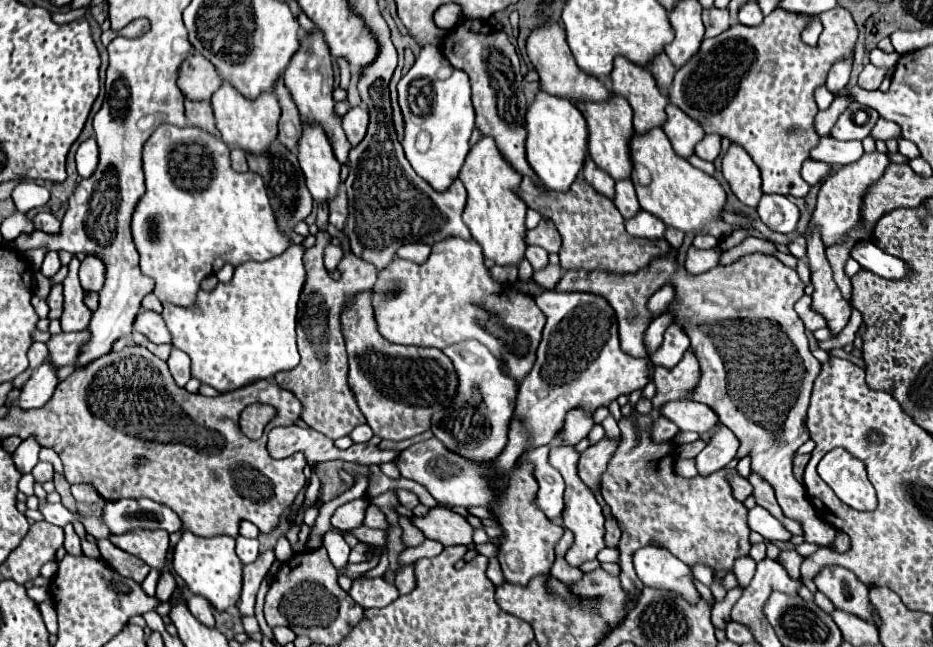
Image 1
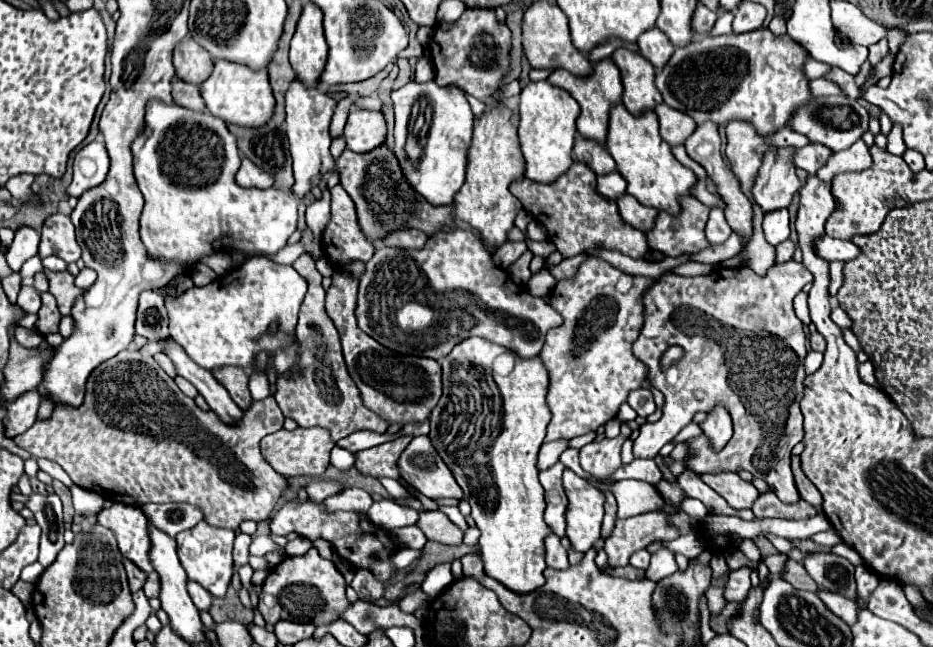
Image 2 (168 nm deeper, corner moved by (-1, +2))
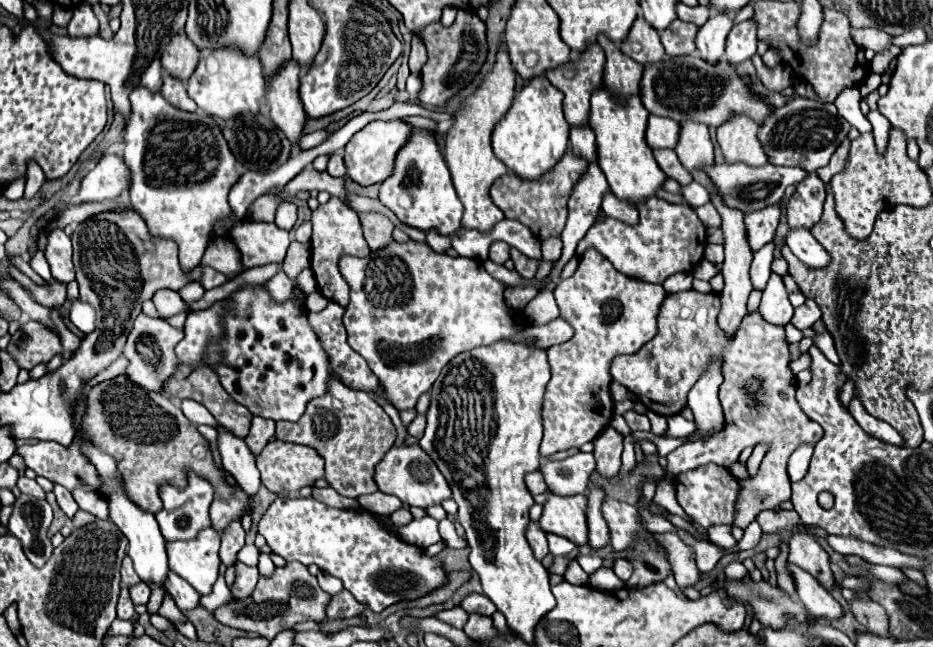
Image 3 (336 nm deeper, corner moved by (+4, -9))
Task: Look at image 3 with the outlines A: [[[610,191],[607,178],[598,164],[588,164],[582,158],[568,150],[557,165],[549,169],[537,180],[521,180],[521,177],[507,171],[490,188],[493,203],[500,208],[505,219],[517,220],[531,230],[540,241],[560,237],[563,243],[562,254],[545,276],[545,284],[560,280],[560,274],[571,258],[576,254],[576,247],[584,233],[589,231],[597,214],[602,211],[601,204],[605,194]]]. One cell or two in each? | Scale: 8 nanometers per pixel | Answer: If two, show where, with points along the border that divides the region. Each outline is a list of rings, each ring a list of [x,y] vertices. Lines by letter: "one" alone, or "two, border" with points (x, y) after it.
A: two, border (588, 164), (568, 197), (567, 219), (560, 236)

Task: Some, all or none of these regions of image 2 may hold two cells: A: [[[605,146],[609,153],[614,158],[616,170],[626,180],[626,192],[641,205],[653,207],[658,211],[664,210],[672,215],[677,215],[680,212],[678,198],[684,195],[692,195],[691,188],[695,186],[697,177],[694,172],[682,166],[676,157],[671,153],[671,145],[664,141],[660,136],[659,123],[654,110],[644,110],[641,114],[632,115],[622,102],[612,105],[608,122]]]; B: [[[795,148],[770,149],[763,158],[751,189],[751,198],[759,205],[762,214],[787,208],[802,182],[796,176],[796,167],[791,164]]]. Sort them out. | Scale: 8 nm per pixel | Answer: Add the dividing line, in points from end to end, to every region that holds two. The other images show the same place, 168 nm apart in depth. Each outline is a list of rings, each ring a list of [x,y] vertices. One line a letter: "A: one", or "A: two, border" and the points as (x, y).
A: one
B: one

